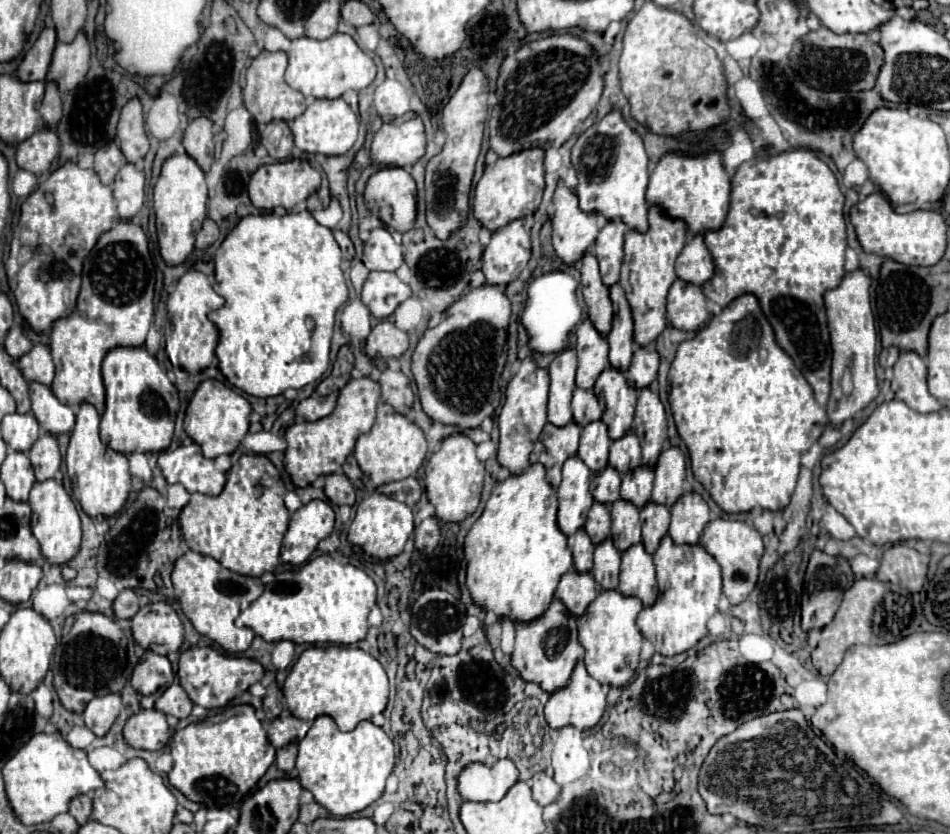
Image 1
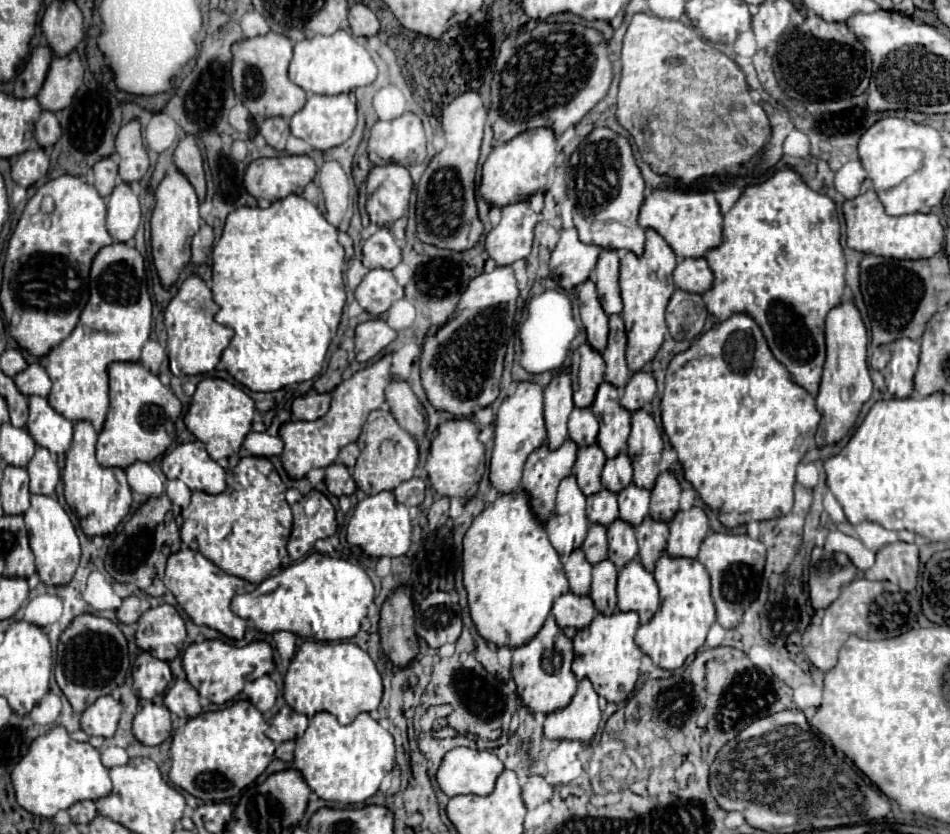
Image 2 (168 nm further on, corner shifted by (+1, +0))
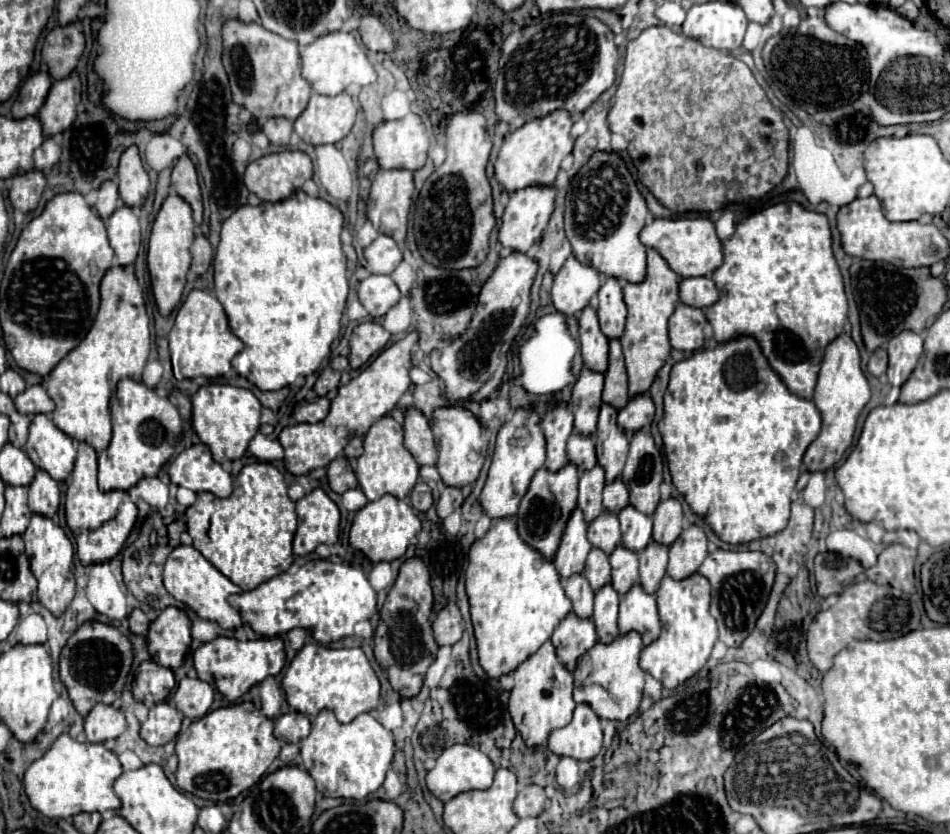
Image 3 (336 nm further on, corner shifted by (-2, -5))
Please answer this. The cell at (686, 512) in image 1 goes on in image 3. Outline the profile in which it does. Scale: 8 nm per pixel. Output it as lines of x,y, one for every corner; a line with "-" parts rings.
700,525
686,527
680,537
670,545
668,575
674,579
686,579
696,573
704,557
708,555
708,539

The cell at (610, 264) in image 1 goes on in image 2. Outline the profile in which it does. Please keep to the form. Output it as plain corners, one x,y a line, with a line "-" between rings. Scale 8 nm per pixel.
603,248
597,260
597,268
593,274
599,302
607,316
621,314
621,294
619,294
619,252
611,248

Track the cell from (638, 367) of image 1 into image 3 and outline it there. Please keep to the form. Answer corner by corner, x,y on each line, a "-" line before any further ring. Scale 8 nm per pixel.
640,393
628,401
624,409
618,413
618,423
624,427
624,431
634,433
640,429
646,429
652,423
654,417
654,401
648,393

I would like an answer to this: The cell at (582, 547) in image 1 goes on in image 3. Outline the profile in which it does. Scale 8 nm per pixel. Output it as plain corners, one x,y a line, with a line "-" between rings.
574,573
568,579
564,579
562,585
564,585
564,591
566,591
568,599
574,605
576,615
590,617
592,607
594,607
594,589
590,587
588,579
582,573

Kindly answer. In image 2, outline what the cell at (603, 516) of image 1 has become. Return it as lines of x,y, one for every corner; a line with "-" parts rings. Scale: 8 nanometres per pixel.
599,524
591,526
581,550
585,550
585,558
589,558
589,564
603,562
607,558
607,534
605,534
605,528
599,526

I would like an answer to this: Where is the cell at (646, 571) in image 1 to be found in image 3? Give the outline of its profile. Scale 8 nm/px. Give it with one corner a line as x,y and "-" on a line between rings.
640,583
632,585
626,595
620,599
620,631
640,631
644,643
652,643
660,635
660,619
656,597
648,595

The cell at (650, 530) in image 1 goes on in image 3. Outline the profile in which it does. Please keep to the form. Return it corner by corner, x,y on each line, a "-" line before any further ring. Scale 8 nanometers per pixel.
650,541
642,549
642,553
638,553
638,557
640,557
640,583
644,591
656,593
662,577
666,575
668,547
658,541

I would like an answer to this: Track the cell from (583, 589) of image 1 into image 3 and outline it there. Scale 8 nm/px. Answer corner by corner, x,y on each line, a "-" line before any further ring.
568,613
552,633
552,643
562,663
572,671
576,659
588,651
592,643
596,643
596,629
592,619
582,619
576,613

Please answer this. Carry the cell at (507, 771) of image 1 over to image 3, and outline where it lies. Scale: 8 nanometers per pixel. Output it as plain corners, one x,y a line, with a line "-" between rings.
452,745
438,757
436,767
428,771
426,785
434,797
438,797
440,801
446,803
464,791
488,789
494,781
494,773
496,773
496,767
488,759
488,755
484,755
480,749
476,749
472,745

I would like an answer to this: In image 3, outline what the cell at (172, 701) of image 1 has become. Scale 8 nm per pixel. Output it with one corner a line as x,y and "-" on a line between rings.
184,677
178,687
176,693
172,695
172,705
188,719
200,719
208,713
210,705
214,699
214,691
208,683
200,681
200,679
190,679

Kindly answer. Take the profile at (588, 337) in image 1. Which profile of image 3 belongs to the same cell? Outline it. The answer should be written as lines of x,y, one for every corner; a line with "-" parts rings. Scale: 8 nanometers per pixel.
582,367
580,377
572,389
572,411
574,411
574,429
596,433
596,419
602,405
602,387
604,375

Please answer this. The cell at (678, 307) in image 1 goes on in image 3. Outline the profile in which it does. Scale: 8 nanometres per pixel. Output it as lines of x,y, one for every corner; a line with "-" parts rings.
678,303
674,315
668,321
672,347
682,349
682,351
700,349
704,345
704,325
706,323
708,321
702,309

